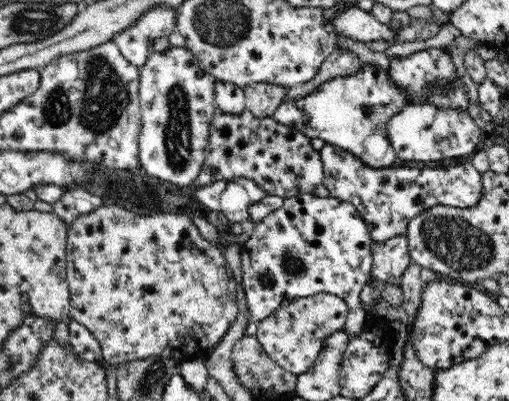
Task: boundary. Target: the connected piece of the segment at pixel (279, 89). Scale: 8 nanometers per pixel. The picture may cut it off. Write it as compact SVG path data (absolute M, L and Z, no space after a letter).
M250 84L244 88L245 106L252 115L272 117L283 98L287 88L283 86L272 86L271 84Z

